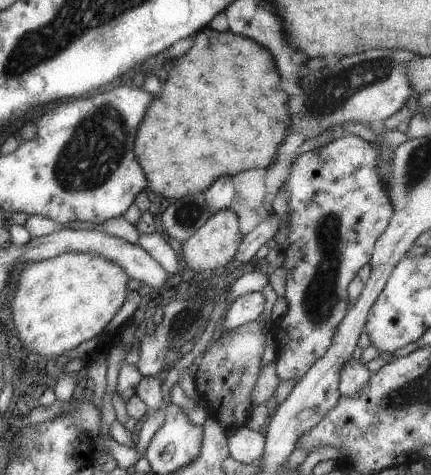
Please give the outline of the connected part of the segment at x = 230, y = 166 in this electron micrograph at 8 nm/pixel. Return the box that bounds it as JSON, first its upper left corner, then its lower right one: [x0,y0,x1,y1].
[133,27,288,199]

